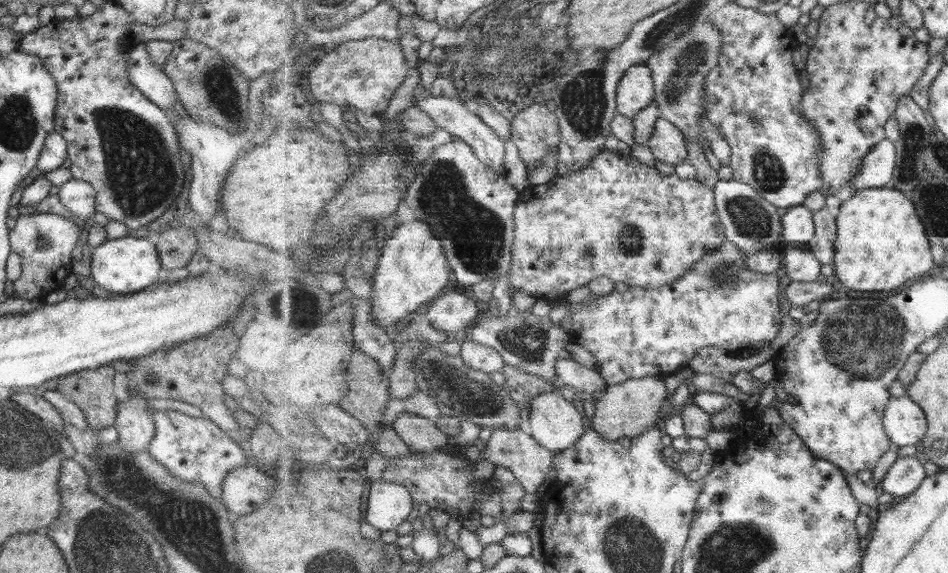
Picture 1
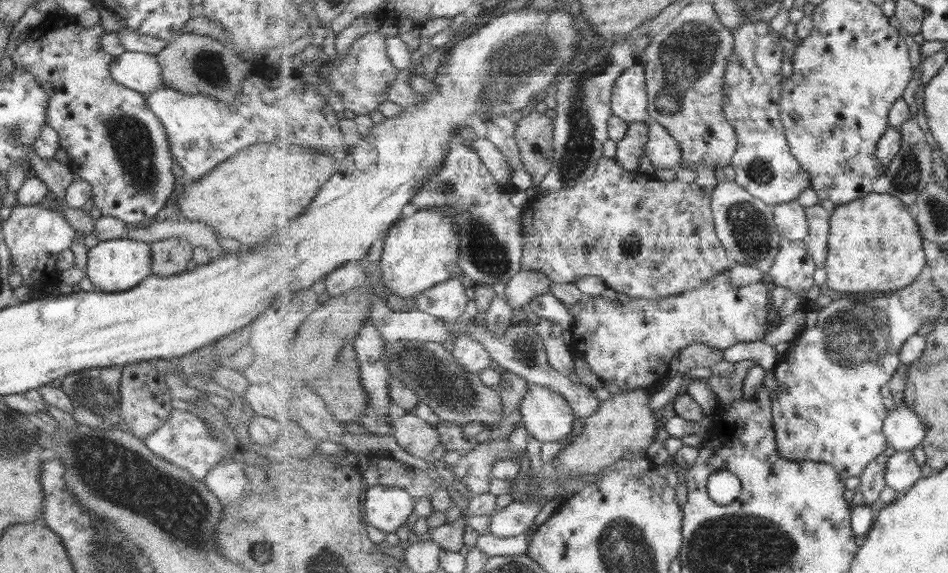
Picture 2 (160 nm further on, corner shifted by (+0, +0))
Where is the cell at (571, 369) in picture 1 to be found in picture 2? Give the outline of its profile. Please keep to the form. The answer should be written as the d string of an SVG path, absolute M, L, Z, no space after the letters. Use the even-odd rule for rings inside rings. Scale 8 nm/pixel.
M543 317L539 318L534 327L537 334L543 339L551 366L569 378L576 378L573 354L571 354L571 350L563 338L564 328L560 324Z

